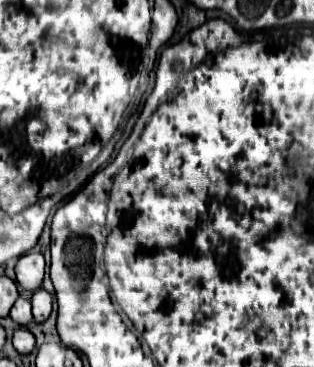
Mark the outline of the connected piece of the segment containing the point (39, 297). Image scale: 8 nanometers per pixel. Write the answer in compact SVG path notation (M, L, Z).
M38 289L32 295L32 313L34 313L36 323L44 323L50 317L50 313L52 313L52 297L44 289Z

